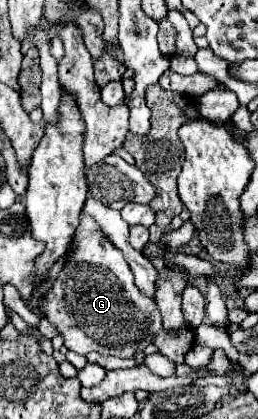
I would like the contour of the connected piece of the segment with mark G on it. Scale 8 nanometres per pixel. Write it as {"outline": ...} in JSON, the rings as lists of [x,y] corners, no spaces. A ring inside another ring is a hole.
{"outline":[[[81,217],[73,247],[73,255],[43,299],[43,313],[65,337],[65,347],[79,355],[97,351],[115,357],[133,357],[135,351],[153,343],[177,365],[183,363],[185,353],[195,343],[195,333],[187,325],[165,331],[155,299],[145,297],[137,289],[123,253],[103,237],[99,225],[91,217]]]}

